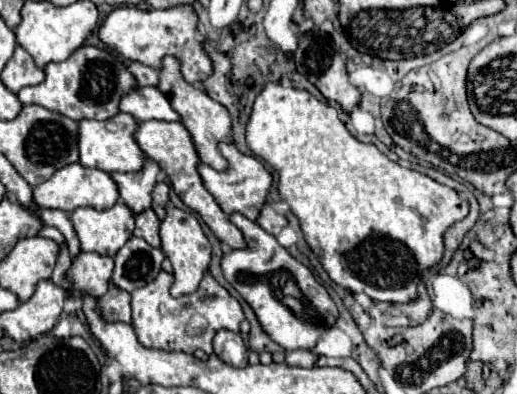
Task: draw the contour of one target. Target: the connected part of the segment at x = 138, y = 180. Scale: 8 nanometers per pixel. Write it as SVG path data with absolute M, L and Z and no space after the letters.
M145 159L143 169L133 173L113 173L113 181L117 183L121 201L133 211L141 213L151 207L151 191L157 183L159 165L153 159Z

